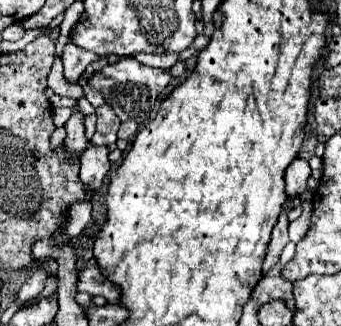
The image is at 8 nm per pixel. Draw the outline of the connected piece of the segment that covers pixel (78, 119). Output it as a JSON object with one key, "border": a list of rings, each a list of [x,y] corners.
{"border":[[[73,105],[73,115],[71,119],[65,123],[65,129],[67,129],[67,137],[65,137],[65,145],[77,153],[81,153],[85,147],[87,147],[87,139],[85,139],[85,133],[83,133],[83,119],[85,115],[79,113],[77,105]]]}

